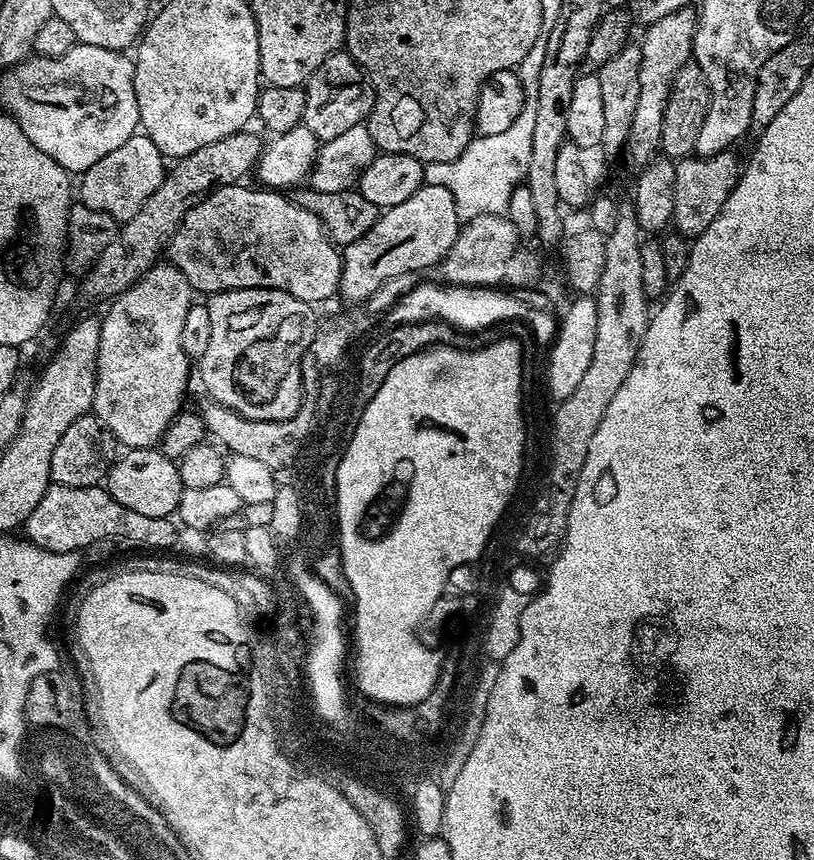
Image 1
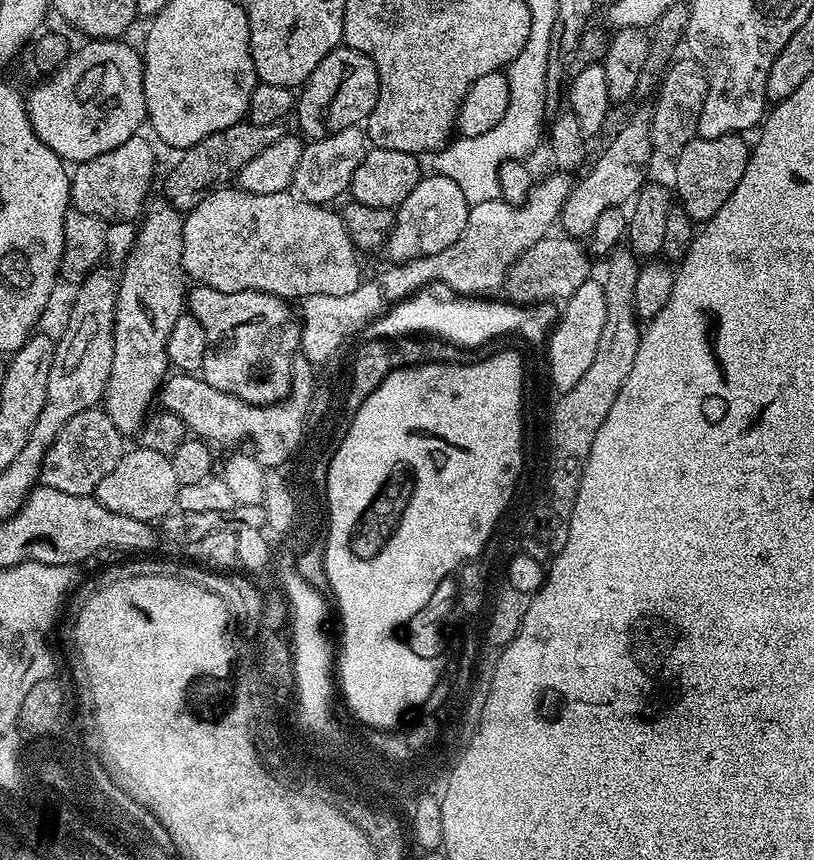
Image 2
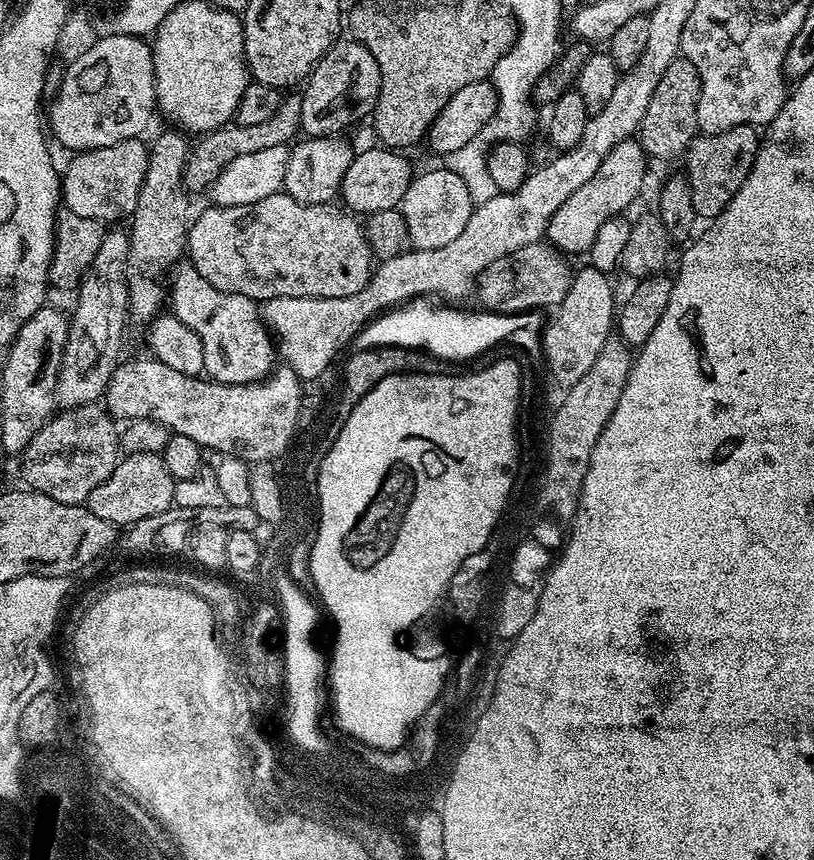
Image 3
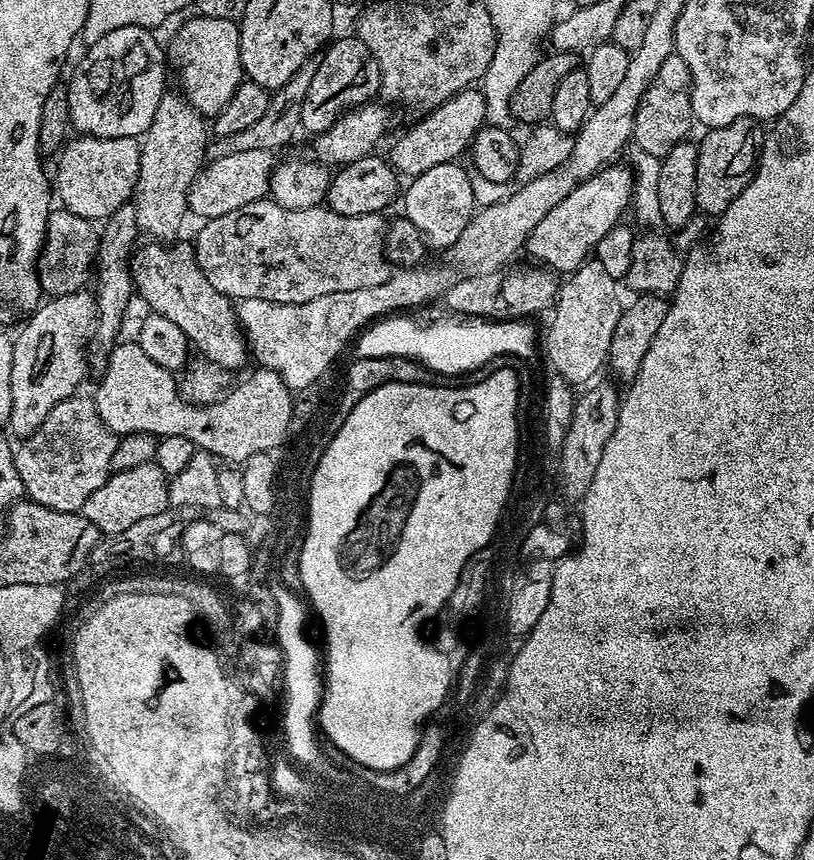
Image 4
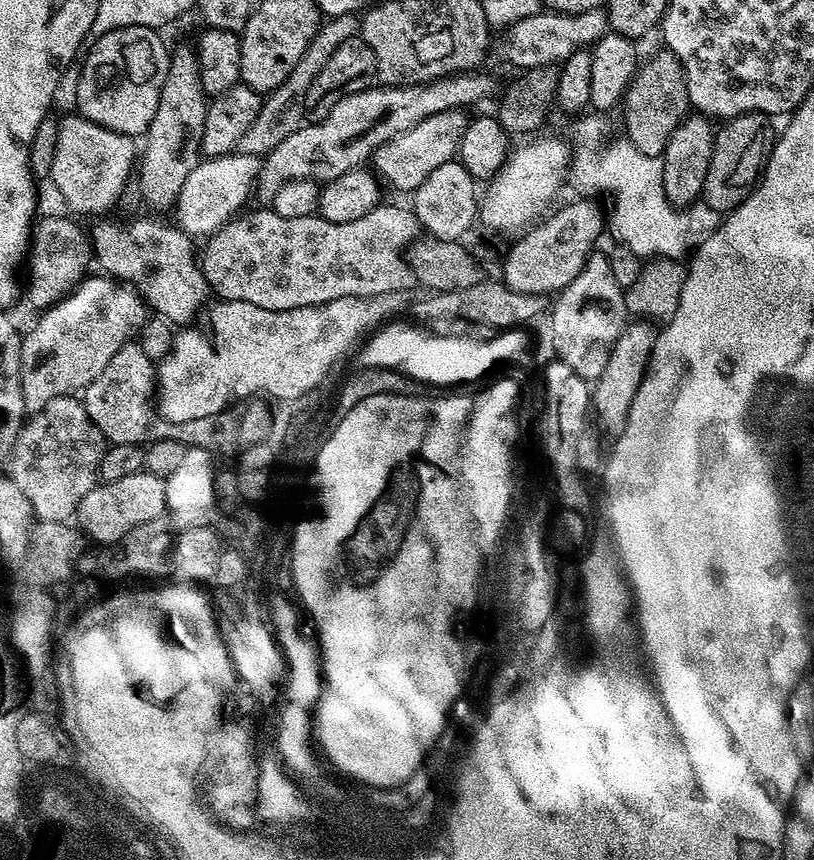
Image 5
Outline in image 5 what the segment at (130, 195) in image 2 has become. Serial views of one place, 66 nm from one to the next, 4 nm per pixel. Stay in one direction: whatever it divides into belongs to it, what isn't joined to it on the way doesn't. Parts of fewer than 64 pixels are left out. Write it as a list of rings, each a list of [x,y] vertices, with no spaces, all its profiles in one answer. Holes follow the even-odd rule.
[[[73,114],[59,121],[50,183],[60,191],[69,213],[81,212],[94,218],[117,207],[119,195],[133,179],[137,162],[138,144],[133,137],[118,134],[90,122],[84,116]]]

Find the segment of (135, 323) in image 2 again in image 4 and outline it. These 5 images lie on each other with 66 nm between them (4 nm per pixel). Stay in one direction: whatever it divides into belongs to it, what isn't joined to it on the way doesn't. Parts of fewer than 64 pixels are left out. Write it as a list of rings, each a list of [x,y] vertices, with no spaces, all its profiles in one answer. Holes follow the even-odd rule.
[[[165,91],[154,122],[140,140],[140,169],[134,193],[137,226],[149,241],[172,242],[177,239],[184,216],[189,215],[188,192],[206,163],[210,128],[205,117],[195,112],[179,91]]]

